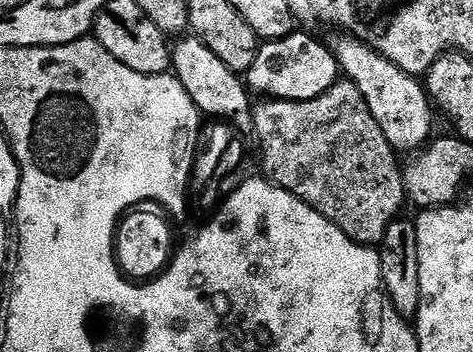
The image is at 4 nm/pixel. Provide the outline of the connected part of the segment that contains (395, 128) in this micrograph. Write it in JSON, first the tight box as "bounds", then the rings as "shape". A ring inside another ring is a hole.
{"bounds":[335,33,435,153],"shape":[[[344,33],[338,36],[335,54],[340,74],[348,82],[354,83],[359,93],[363,93],[363,101],[367,101],[371,117],[375,117],[379,129],[383,129],[383,137],[387,137],[393,150],[398,153],[416,153],[422,150],[434,134],[433,115],[435,116],[434,104],[422,80],[399,69],[399,65],[387,61],[387,57],[383,57],[353,36]]]}

